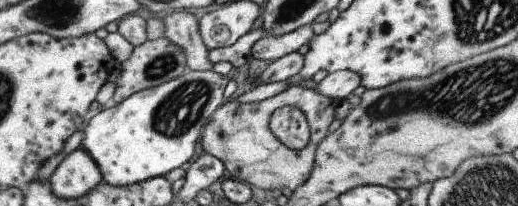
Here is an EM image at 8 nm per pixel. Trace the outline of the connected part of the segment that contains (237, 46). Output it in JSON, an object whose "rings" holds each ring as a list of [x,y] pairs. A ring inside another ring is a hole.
{"rings":[[[260,28],[250,30],[231,44],[221,48],[212,48],[207,52],[207,59],[212,63],[226,61],[233,67],[239,67],[250,59],[251,46],[261,38],[264,30]]]}

